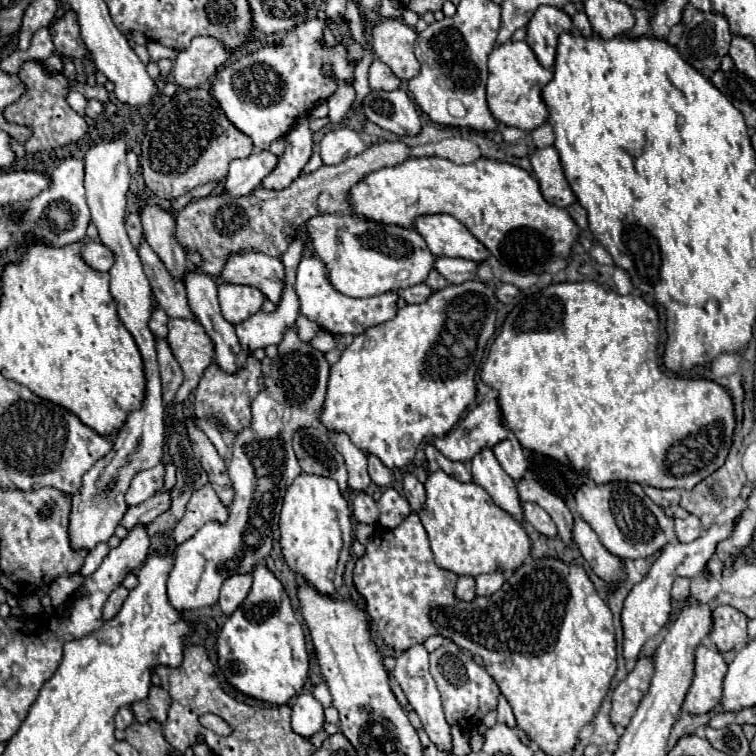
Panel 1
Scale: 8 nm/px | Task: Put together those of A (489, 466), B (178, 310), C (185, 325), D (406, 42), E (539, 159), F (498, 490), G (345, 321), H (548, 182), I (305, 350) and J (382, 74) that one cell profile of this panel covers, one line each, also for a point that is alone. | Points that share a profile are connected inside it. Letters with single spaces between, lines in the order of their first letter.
A F
B
C
D
E H
G
I
J

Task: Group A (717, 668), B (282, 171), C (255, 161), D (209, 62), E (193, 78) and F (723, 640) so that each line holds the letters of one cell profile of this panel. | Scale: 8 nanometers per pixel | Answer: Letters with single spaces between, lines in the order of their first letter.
A
B
C
D E
F

